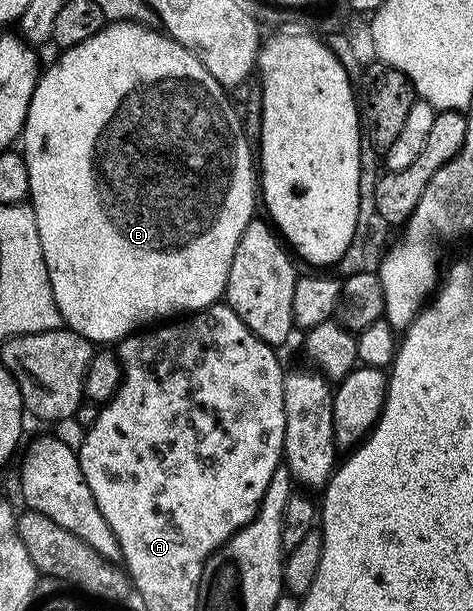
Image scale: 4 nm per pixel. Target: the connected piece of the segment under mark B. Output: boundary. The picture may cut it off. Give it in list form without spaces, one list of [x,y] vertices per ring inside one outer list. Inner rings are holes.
[[[135,20],[112,21],[104,25],[101,31],[97,31],[97,35],[93,35],[93,39],[85,39],[85,43],[77,43],[77,47],[69,47],[62,50],[58,56],[59,58],[48,69],[46,66],[42,70],[39,82],[35,84],[27,118],[23,124],[21,134],[21,145],[23,141],[23,146],[21,146],[21,152],[29,171],[29,187],[31,188],[29,204],[37,219],[37,231],[41,235],[41,251],[45,255],[45,267],[49,271],[49,283],[53,291],[53,299],[55,300],[55,306],[59,308],[63,316],[63,325],[72,329],[75,333],[80,333],[84,339],[92,343],[98,343],[98,341],[103,341],[99,343],[111,343],[107,341],[118,343],[123,338],[130,337],[132,333],[150,326],[152,323],[159,323],[164,319],[174,318],[176,315],[198,313],[199,310],[207,309],[211,305],[216,304],[227,292],[229,267],[233,263],[233,255],[237,251],[237,243],[241,239],[241,231],[245,231],[245,227],[256,216],[255,201],[257,205],[257,165],[253,160],[253,145],[252,142],[251,145],[247,142],[247,133],[243,130],[242,123],[239,122],[239,113],[231,106],[231,101],[227,98],[228,90],[224,86],[219,85],[217,79],[213,79],[213,75],[209,75],[209,71],[205,71],[205,67],[185,46],[177,43],[172,37],[167,36],[166,32],[160,31],[158,28],[139,24]]]

